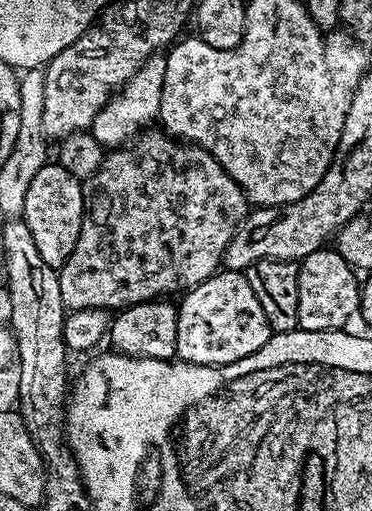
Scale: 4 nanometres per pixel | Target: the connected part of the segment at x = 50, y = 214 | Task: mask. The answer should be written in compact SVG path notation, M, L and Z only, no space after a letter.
M47 164L40 168L28 185L20 218L28 224L28 232L32 232L32 240L36 240L36 249L44 264L60 268L68 260L68 256L72 256L72 248L76 248L85 213L83 183L73 178L63 166Z

